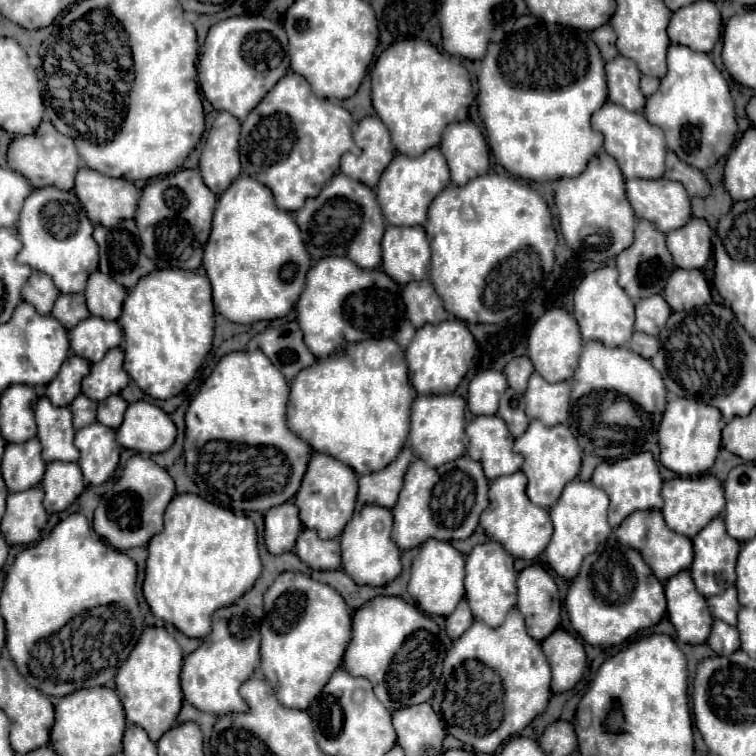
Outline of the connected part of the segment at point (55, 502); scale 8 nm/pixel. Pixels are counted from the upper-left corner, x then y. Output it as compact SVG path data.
M55 461L47 463L41 487L45 491L43 505L47 513L59 513L65 511L81 495L81 491L85 489L85 481L77 463Z

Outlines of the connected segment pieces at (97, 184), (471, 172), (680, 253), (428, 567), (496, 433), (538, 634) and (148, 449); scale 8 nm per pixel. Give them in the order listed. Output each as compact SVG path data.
M81 167L77 171L75 195L83 203L91 223L93 225L105 225L105 227L113 227L123 219L131 219L135 215L135 207L137 207L137 201L139 201L139 191L131 181L113 179L113 177L101 175L101 173L93 171L93 169L87 169L87 167Z
M471 121L447 125L439 149L447 159L455 185L463 185L475 175L485 175L489 169L489 147L479 127Z
M689 219L679 231L667 233L673 263L683 269L701 269L711 255L711 229L705 219Z
M429 539L421 545L421 551L413 559L411 579L409 579L409 595L419 603L419 607L429 615L451 615L457 607L459 599L463 599L463 577L465 577L465 559L463 555L447 541Z
M479 415L467 425L467 455L481 461L487 479L511 475L521 469L523 457L513 453L509 429L499 415Z
M539 565L525 567L517 577L517 609L521 611L527 633L543 641L559 625L561 599L553 577Z
M149 401L131 403L125 411L125 419L117 429L117 443L137 453L161 453L175 441L177 429L171 417Z

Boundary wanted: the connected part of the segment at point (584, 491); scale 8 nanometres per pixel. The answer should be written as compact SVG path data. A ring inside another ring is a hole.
M573 479L563 489L559 501L549 509L555 531L545 549L545 555L547 555L547 563L559 577L569 581L575 579L583 563L583 557L595 551L599 543L607 541L609 533L613 531L611 525L607 523L607 507L609 507L609 497L601 487L595 487L591 481Z

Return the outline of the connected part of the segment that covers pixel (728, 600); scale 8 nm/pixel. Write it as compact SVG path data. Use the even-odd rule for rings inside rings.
M735 587L725 589L721 595L713 595L711 599L707 599L707 603L709 603L711 615L715 619L725 621L727 625L735 625L737 623L739 601L737 601L737 589Z

